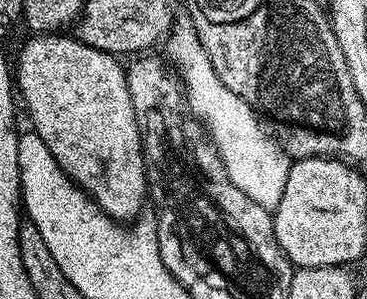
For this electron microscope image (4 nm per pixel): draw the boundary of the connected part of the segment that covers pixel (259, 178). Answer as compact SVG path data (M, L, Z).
M176 20L173 29L165 41L166 56L177 66L190 112L203 122L212 143L223 157L223 166L231 182L241 187L241 191L250 193L261 207L274 211L281 203L281 195L285 195L285 179L289 179L292 158L241 95L233 95L233 91L222 87L195 89L195 81L217 82L217 71L213 71L213 63L209 63L209 55L205 55L205 47L201 47L199 32L190 20Z

